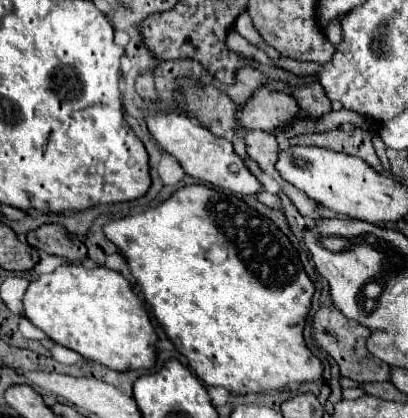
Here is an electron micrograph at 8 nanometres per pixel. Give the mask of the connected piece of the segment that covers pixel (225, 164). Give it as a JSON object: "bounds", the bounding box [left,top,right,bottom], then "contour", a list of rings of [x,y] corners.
{"bounds":[147,113,261,195],"contour":[[[157,113],[153,117],[147,117],[147,127],[149,133],[155,137],[155,141],[161,145],[161,149],[173,155],[179,161],[179,165],[185,169],[185,173],[191,175],[193,179],[223,189],[231,189],[241,195],[255,195],[261,191],[261,183],[257,181],[257,177],[245,167],[241,157],[233,153],[231,141],[223,137],[215,137],[197,119],[191,119],[187,115],[177,115],[177,113]]]}

